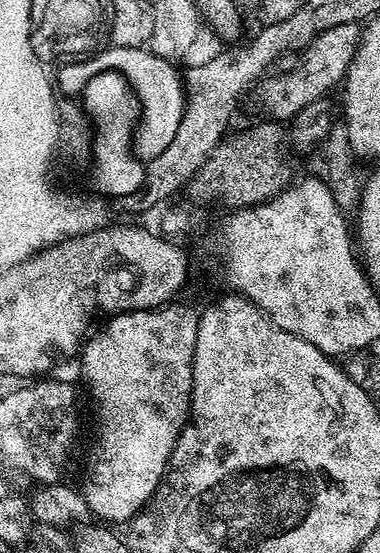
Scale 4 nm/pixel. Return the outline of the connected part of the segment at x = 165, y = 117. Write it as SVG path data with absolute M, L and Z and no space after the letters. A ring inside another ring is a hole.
M112 45L108 50L99 53L59 66L62 68L59 71L57 68L56 71L57 84L61 86L64 95L74 97L81 94L88 81L98 73L111 70L124 73L143 107L142 122L134 141L135 155L144 163L149 163L172 143L172 138L180 127L186 98L183 76L181 79L175 69L177 66L171 60L166 60L144 47L124 48Z

